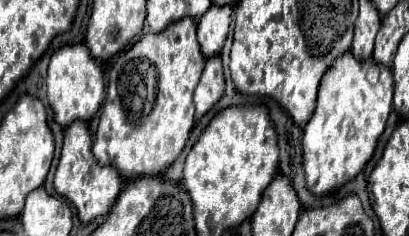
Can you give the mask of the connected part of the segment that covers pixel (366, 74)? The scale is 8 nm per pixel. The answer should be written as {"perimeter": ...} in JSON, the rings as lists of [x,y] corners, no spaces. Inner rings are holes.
{"perimeter":[[[350,52],[340,56],[324,74],[318,88],[316,110],[310,122],[304,126],[302,136],[302,166],[306,174],[306,188],[314,196],[326,196],[362,172],[386,128],[386,120],[392,110],[392,94],[392,72],[374,60],[360,62],[352,58]]]}

